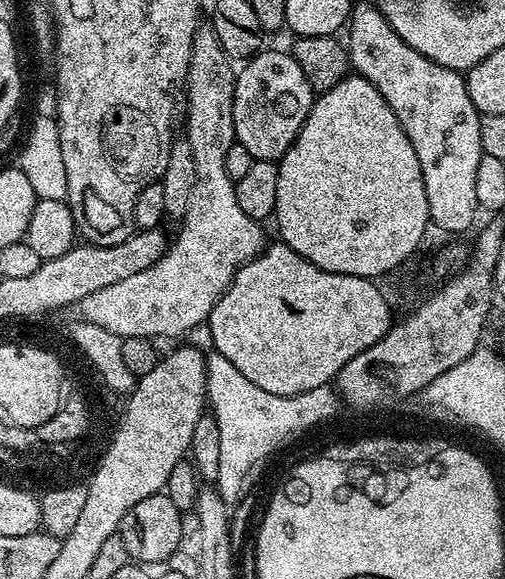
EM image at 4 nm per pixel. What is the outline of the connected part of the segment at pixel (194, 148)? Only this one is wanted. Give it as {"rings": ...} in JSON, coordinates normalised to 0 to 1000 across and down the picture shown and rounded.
{"rings":[[[398,40],[384,59],[384,73],[376,86],[376,114],[368,140],[368,168],[372,166],[372,230],[368,240],[376,249],[378,264],[386,278],[390,307],[382,333],[376,335],[372,361],[360,385],[356,402],[345,408],[333,435],[297,466],[279,466],[257,480],[242,480],[242,487],[226,487],[226,494],[210,494],[210,501],[194,501],[170,515],[162,515],[154,527],[156,542],[180,560],[202,563],[202,570],[218,570],[218,577],[234,582],[313,580],[370,582],[380,568],[406,558],[432,515],[455,494],[467,478],[467,468],[487,453],[513,442],[527,427],[517,382],[493,377],[471,358],[467,321],[448,301],[448,266],[455,252],[467,247],[463,231],[463,149],[467,147],[469,112],[440,86],[440,73],[432,73],[432,59],[424,59],[418,40]]]}

